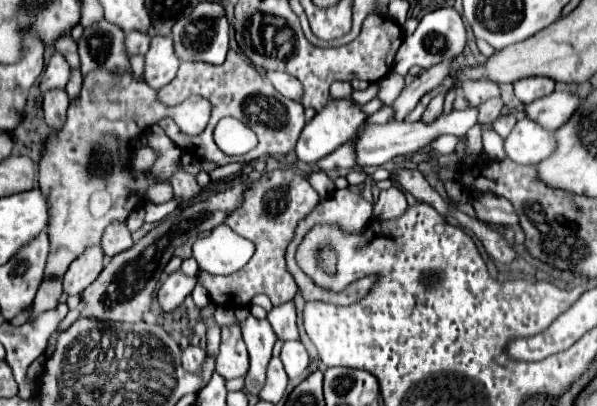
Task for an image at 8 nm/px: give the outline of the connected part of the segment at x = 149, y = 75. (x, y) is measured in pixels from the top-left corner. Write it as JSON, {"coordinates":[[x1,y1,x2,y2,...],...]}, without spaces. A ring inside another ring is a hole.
{"coordinates":[[152,37,150,49,146,53,146,67,144,67,144,79,150,87,160,89,166,83,170,83,176,77,180,59,174,51,174,43,170,37]]}

